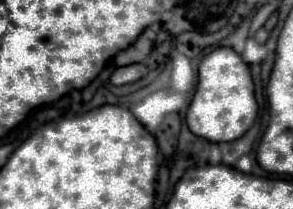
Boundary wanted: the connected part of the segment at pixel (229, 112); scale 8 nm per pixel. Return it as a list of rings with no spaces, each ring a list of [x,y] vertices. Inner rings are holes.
[[[217,47],[199,63],[197,91],[187,109],[185,121],[191,133],[211,143],[229,143],[247,133],[257,117],[257,101],[253,93],[253,79],[249,65],[229,47]]]

